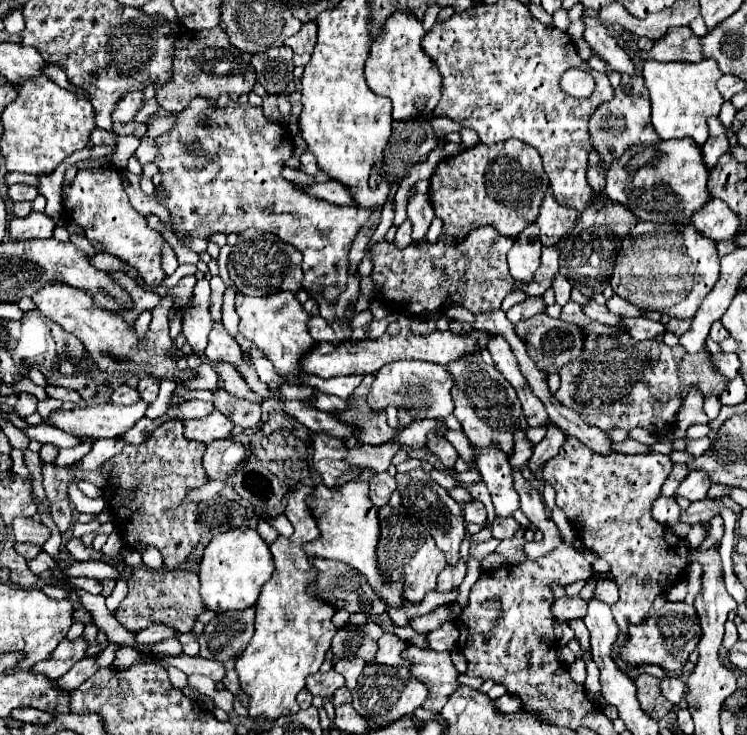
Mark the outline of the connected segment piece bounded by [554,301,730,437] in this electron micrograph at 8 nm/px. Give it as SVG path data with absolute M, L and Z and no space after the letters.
M568 301L562 307L564 321L578 323L586 329L590 347L586 343L584 353L572 365L560 369L560 389L554 397L568 409L576 411L584 423L598 427L600 431L636 427L646 429L656 437L664 437L676 425L678 409L690 389L698 389L704 397L722 395L728 389L728 379L714 367L708 349L688 353L684 347L668 347L662 341L636 341L628 333L616 331L612 325L602 325L584 315L582 305Z

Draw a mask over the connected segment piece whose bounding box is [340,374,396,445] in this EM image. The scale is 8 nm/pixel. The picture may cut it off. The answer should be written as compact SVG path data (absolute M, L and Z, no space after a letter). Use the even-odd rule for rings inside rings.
M365 375L361 384L355 389L354 395L348 399L348 407L344 413L340 413L342 421L348 421L358 427L358 439L362 443L386 443L396 435L396 429L390 429L386 423L386 413L372 413L368 409L367 398L375 376Z

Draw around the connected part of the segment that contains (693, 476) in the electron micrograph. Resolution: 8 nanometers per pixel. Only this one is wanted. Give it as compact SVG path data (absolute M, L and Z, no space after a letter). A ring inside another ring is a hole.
M694 469L688 473L688 477L680 483L676 495L678 497L686 497L688 501L698 501L706 497L706 491L710 489L710 479L708 473L702 473L700 469Z

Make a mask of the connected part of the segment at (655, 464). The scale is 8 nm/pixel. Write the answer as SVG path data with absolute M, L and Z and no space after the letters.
M566 437L562 449L556 457L548 459L542 467L542 479L546 485L556 491L556 505L564 511L568 521L572 523L582 545L596 553L610 565L610 573L620 589L620 599L612 605L612 615L620 627L620 633L628 633L630 625L638 625L648 619L648 611L652 601L676 585L678 579L684 577L686 567L690 565L690 547L678 537L670 527L658 523L652 517L652 503L660 497L660 489L666 477L672 471L672 461L668 455L650 453L650 455L598 455L590 451L576 437Z

